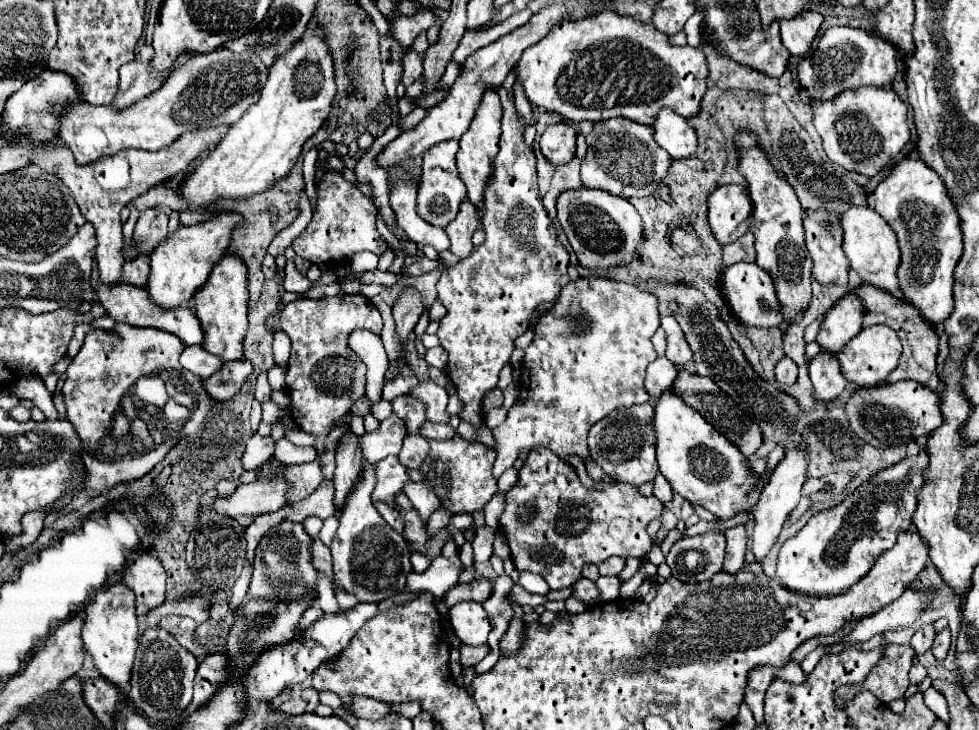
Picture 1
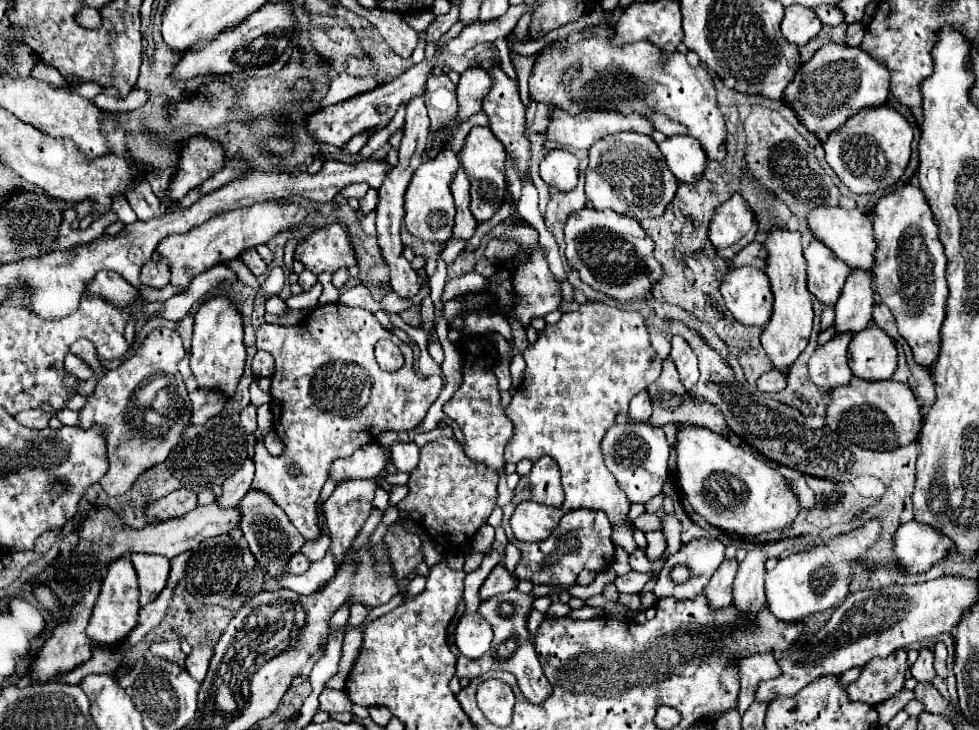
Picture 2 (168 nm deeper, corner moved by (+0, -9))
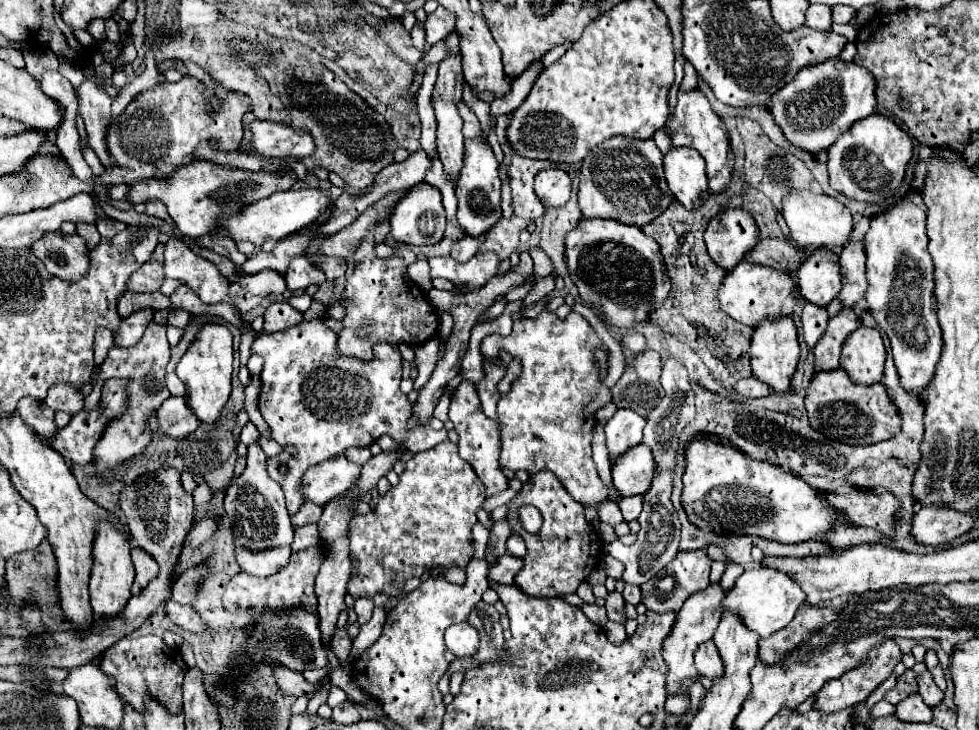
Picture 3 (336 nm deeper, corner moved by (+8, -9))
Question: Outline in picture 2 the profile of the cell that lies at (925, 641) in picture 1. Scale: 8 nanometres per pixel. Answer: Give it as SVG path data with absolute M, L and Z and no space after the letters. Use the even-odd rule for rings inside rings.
M921 648L919 650L919 658L917 662L911 666L911 674L915 680L923 682L931 682L933 676L935 676L935 668L933 668L933 652L929 648Z

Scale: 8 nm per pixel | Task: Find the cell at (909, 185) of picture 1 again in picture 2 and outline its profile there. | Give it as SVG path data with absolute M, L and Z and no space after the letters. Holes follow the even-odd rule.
M905 184L885 196L879 198L875 204L875 238L879 242L879 250L875 252L875 258L879 258L879 266L875 266L875 282L877 292L881 296L881 302L889 306L893 312L901 336L911 346L915 360L923 366L933 366L933 360L939 354L939 330L945 320L945 302L949 298L945 268L947 268L947 256L943 250L943 244L939 240L939 228L935 222L935 216L931 212L931 206L919 186Z

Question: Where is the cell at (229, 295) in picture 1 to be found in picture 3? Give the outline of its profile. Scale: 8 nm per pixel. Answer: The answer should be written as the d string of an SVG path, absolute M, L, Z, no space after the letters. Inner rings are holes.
M207 324L199 332L197 340L189 346L175 370L187 388L187 404L199 422L213 424L219 420L223 406L231 394L231 372L233 372L233 336L221 324Z

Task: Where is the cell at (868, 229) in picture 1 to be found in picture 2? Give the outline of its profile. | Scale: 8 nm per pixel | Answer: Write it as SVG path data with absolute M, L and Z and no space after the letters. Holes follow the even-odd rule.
M819 206L813 208L811 214L807 216L809 228L815 238L825 242L837 258L847 262L853 270L863 270L869 274L875 274L875 250L877 250L877 240L873 236L873 222L871 218L861 212L861 210L843 210L843 208L833 208L833 206Z

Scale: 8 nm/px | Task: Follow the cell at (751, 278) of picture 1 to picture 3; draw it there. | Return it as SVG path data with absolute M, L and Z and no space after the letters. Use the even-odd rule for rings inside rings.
M741 262L735 270L725 276L723 286L719 288L719 300L723 310L733 320L757 328L763 320L781 320L787 314L793 316L793 306L799 302L799 292L787 272L773 270L761 264Z

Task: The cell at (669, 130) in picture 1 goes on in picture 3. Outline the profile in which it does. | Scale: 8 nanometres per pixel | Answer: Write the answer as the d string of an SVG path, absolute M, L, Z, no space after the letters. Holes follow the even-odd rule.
M673 148L665 154L663 162L665 178L675 200L687 210L699 208L709 194L701 154L687 148Z

